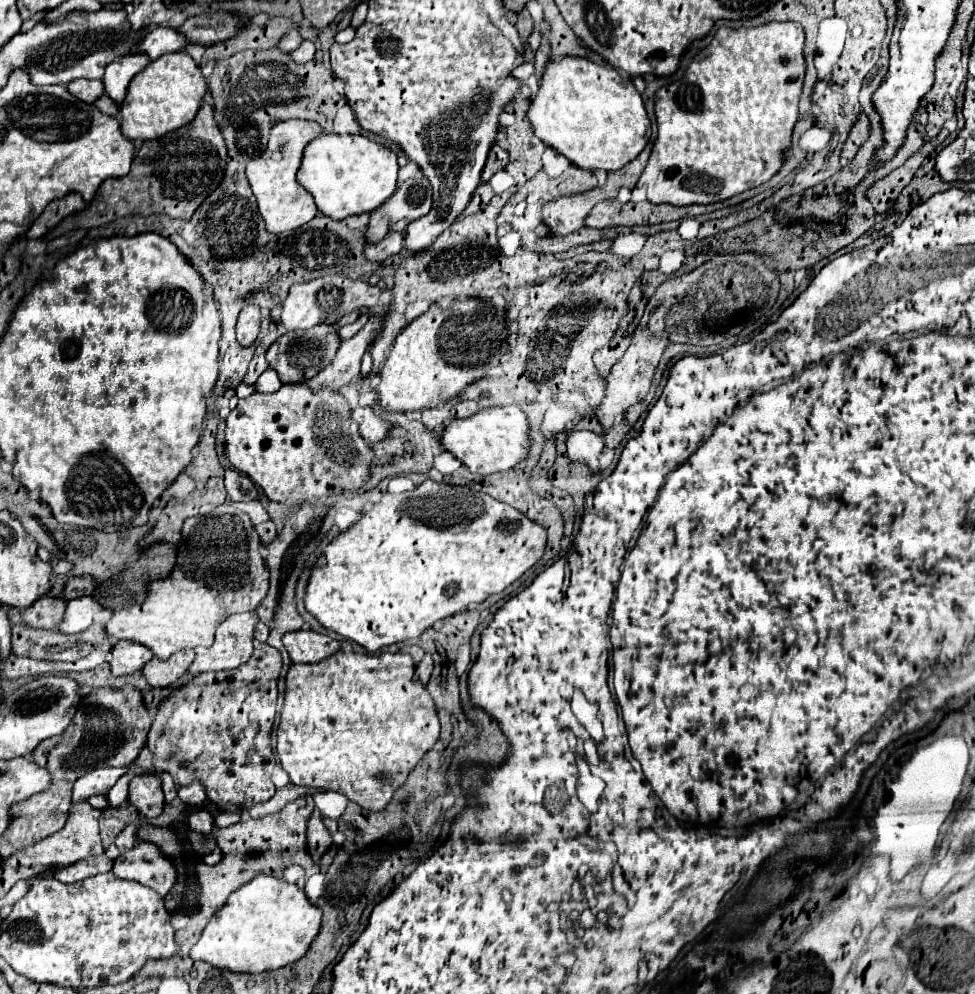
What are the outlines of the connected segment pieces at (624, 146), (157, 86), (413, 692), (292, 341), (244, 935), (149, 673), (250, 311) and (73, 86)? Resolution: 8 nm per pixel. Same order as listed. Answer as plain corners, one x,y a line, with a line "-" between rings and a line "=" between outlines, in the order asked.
585,56
549,60
527,118
537,138
583,170
619,170
645,148
651,122
641,94
619,70
=
173,52
173,54
163,54
157,60
151,60
129,82
127,96
119,104
119,120
121,120
123,136
141,142
155,140
171,130
189,124
195,118
205,92
207,92
207,82
189,54
=
335,652
333,656
327,656
321,662
315,664
291,664
287,676
285,676
285,702
283,702
283,710
281,710
281,722
277,728
277,756
279,762
283,766
283,770
289,774
291,782
295,786
307,786
307,788
317,788
317,790
333,790
333,792
341,792
345,794
351,802
357,802
359,806
367,808
367,810
383,810
393,792
405,784
407,774
411,772
411,768
423,758
423,754
435,744
435,740
439,738
439,718
437,718
437,710
435,704
429,696
429,692
425,690
423,684
413,682
413,672
415,672
415,662
409,654
405,652
381,652
381,654
355,654
355,652
=
319,324
317,328
311,328
311,330
305,330
305,332
285,332
267,350
267,362
273,370
277,370
283,384
303,382
303,380
317,376
333,360
339,344
341,342
339,342
337,330
333,330
333,326
327,326
327,324
=
257,874
249,884
237,888
207,922
199,940
191,946
193,960
205,960
231,972
259,974
277,970
305,956
321,928
321,910
311,904
305,892
275,876
=
189,648
181,650
181,652
175,652
169,660
153,658
145,664
143,676
153,688
163,688
163,686
169,686
169,684
177,684
177,680
185,674
185,670
193,662
193,658
195,658
195,652
189,650
=
255,304
245,306
237,320
237,342
241,346
251,346
259,334
259,324
261,324
259,306
=
81,78
81,80
73,80
69,84
65,84
65,88
77,96
79,100
87,102
87,104
93,104
101,94
103,94
103,82
101,80
87,80
87,78

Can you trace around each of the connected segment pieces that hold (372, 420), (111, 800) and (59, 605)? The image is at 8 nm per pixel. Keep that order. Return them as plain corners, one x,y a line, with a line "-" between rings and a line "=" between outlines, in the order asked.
357,406
351,412
351,418
359,424
359,434
367,440
367,442
379,442
387,436
387,432
391,430
391,424
385,422
383,418
379,418
373,408
361,408
=
137,767
133,771
129,771
125,775
123,775
107,792
107,806
111,806
111,808
117,808
123,801
127,800
128,798
128,788
129,788
129,782
133,779
133,776
143,774
145,771
141,769
140,767
=
45,596
37,600
37,604
25,608
21,612
21,620
29,628
51,630
51,628
57,628
57,624
63,620
63,612
65,612
65,600

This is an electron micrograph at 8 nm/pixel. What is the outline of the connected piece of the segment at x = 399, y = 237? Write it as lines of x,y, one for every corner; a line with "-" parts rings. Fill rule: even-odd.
389,232
389,236
385,236
385,240
381,240
379,244
367,244
363,254
367,260
383,264
387,258
397,254
401,248
403,248
403,232

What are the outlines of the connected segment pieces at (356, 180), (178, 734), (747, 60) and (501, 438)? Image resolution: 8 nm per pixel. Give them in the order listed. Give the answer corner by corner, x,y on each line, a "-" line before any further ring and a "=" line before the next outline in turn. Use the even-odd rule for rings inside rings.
321,134
305,146
297,182
311,192
321,214
333,220
343,220
379,208
395,192
397,172
397,154
389,146
367,136
=
255,640
253,646
253,656
241,668
201,672
187,682
185,704
179,704
179,710
187,710
187,714
165,714
175,710
175,704
159,704
147,736
155,768
169,772
177,786
201,780
207,798
225,812
249,810
275,794
275,756
269,736
281,654
267,642
=
767,22
755,28
721,26
709,46
691,60
685,76
655,92
659,132
645,172
637,182
637,188
647,190
649,202
669,202
677,206
713,204
765,184
777,174
799,118
797,104
805,78
803,42
805,32
797,22
=
517,406
479,410
467,418
455,418
441,432
441,444
447,452
459,458
471,472
493,474
513,468
527,456
529,450
527,416

